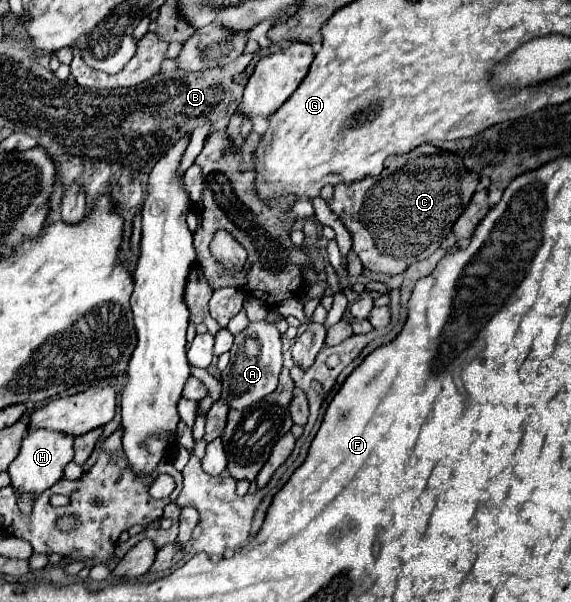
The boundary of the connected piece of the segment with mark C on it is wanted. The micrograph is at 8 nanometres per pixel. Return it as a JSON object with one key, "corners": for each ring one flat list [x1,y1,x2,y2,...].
{"corners":[[427,143,413,149,407,155,389,157,379,177,365,177,361,183,353,183,351,187,343,183,335,185,335,197,329,201,329,207,333,213,339,215,339,219,351,233,353,251,359,255,365,269,373,273,399,275,411,263,427,259,441,247,443,237,451,233,451,227,459,219,459,207,463,213,477,189,477,183,479,183,479,173,465,169,463,159,459,155,441,151,439,147]]}

